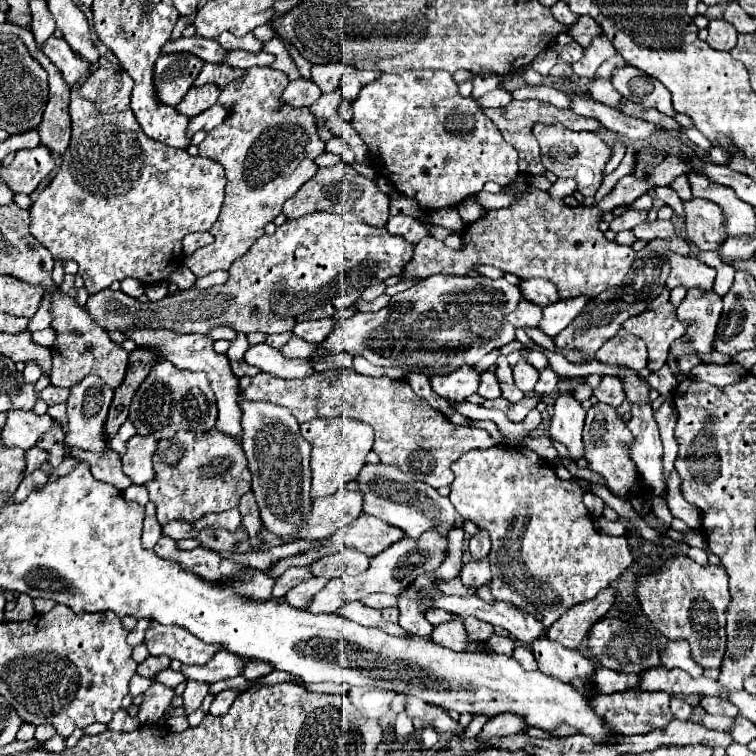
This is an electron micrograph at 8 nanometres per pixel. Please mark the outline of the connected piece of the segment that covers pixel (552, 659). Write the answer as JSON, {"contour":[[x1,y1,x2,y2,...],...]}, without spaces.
{"contour":[[548,636,536,638,532,644,538,668,544,674,552,674,562,682,570,682,572,678,588,678,594,670,594,662,584,658,578,650,570,650,560,646,558,642,548,640]]}

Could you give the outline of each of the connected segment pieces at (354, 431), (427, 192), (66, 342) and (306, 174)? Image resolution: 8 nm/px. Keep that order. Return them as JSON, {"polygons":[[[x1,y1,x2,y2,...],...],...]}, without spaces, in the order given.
{"polygons":[[[340,414,336,418,312,418,300,424,302,436,312,444,310,468,312,468,312,488,310,498,316,500,320,496,330,496,336,490,344,488,346,482,354,480,360,472,360,466,366,462,366,454,372,450,374,430,362,420,350,418,348,414]],[[408,70,408,72,402,72,402,74,380,74,380,78,376,78,374,82,366,84,366,86,360,90,358,98,356,98,354,102,350,102,350,106,354,108,354,118,352,118,350,122,352,121,354,130,358,132,358,136,360,136,360,138,364,140,364,144,368,146,372,166,374,166,384,178,388,178,388,180,396,186,398,192,406,194,408,198,414,198,414,200,420,204,422,210,438,210,438,208,448,208,448,206,454,208,454,206,458,206,464,198,476,196,476,194,482,190,482,186,484,186,486,182,496,182,498,186,506,188,506,186,512,184,512,182,516,180,516,176,520,174,520,170,518,170,518,152,502,138,500,130,498,130,498,128,494,126,494,122,490,122,490,118,478,108,478,104,476,104,474,98,464,98,464,96,460,96,458,84,454,82,452,74,446,72,446,70]],[[54,288,52,292,52,328,58,330,58,338,52,344,52,372,50,372,50,382,52,386,64,386,70,388,76,382,80,382,84,376,88,374,96,374,100,376,112,390,116,390,116,386,120,386,126,366,128,366,128,352,120,346,114,344,106,330,100,328,92,316,80,308,76,304,76,300,72,300,70,296,62,296,58,288]],[[250,68,240,82,232,82,218,98,220,104,232,108,232,114,208,132,198,150,200,156,224,166,228,184,220,216,210,230,216,240,184,260,196,276,228,270,264,234,264,226,282,212,284,202,318,170,314,158,324,152,324,142,308,108,292,108,280,100,286,84,288,76,280,70]]]}

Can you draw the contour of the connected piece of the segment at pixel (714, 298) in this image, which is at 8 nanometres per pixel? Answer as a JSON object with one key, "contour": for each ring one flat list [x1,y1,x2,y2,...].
{"contour":[[688,290,686,300,678,306,678,318,692,322,686,332,686,336,690,336,690,342,684,342,682,338,676,340,670,346,674,356,680,358,682,354,712,352,712,338,720,320,720,312,722,298,714,290]]}

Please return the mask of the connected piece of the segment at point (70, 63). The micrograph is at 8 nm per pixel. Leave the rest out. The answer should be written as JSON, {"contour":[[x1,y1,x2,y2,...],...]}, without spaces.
{"contour":[[48,38,42,46,42,52,54,62,56,68,60,68,60,72,64,74,64,80,72,86,80,74,88,72,88,62,80,60,80,56,76,56,72,52,72,48,68,46,68,42,64,42,64,38]]}

